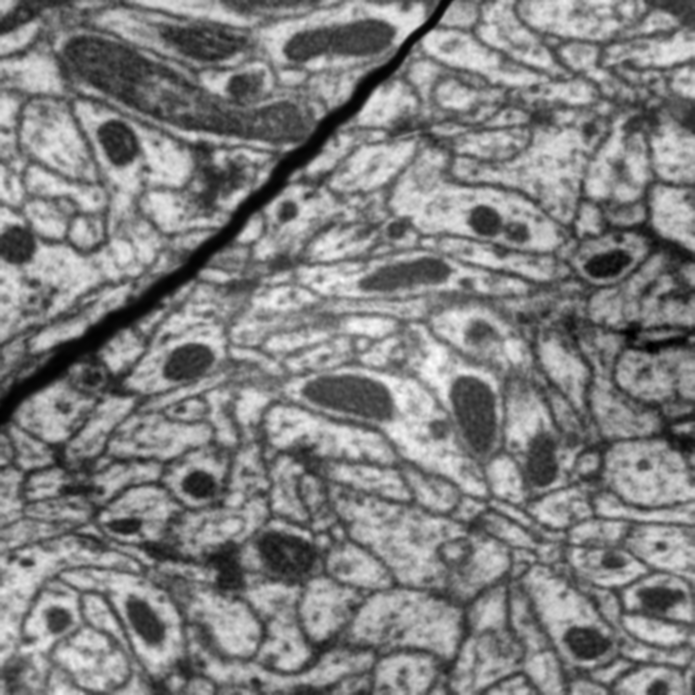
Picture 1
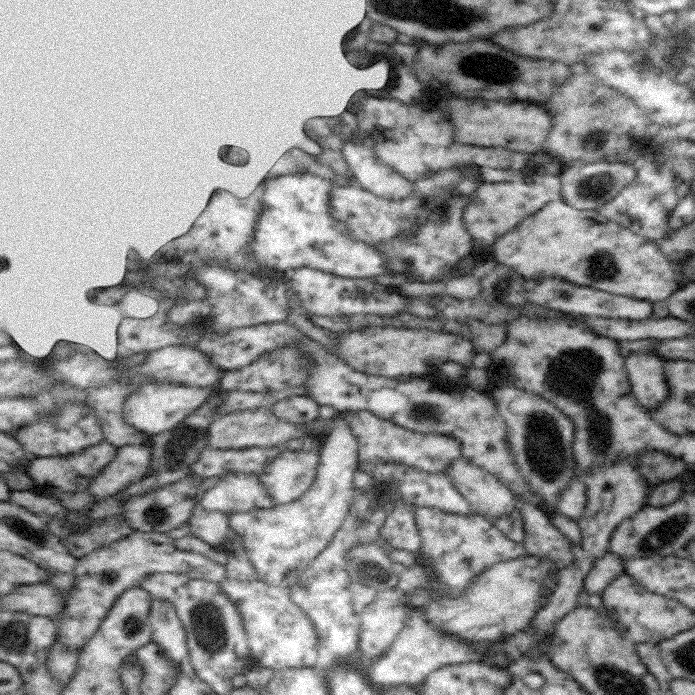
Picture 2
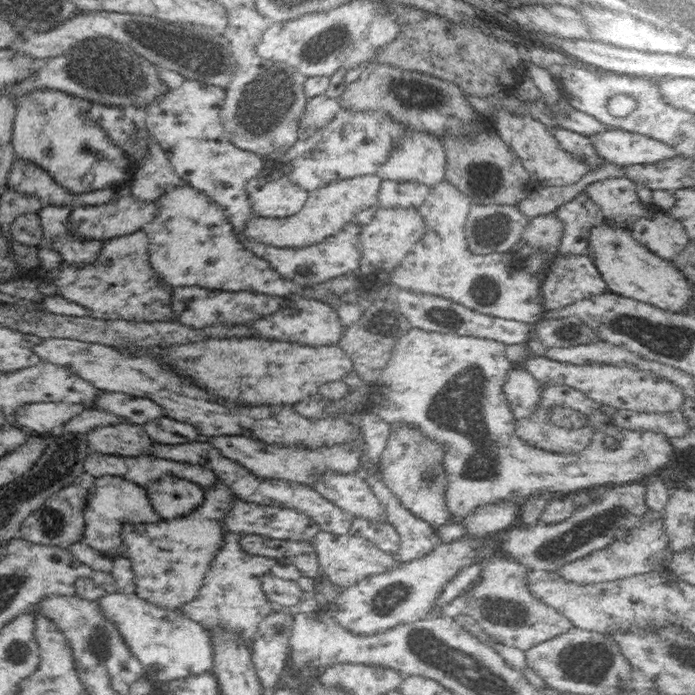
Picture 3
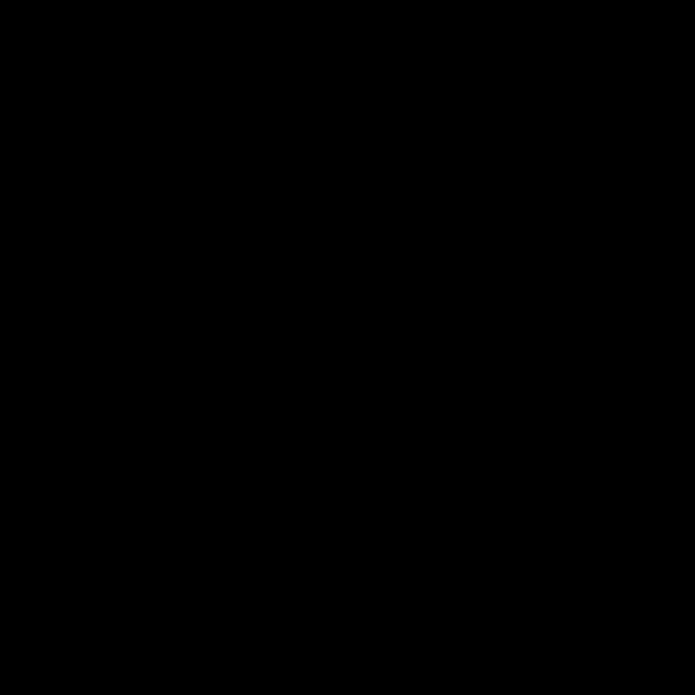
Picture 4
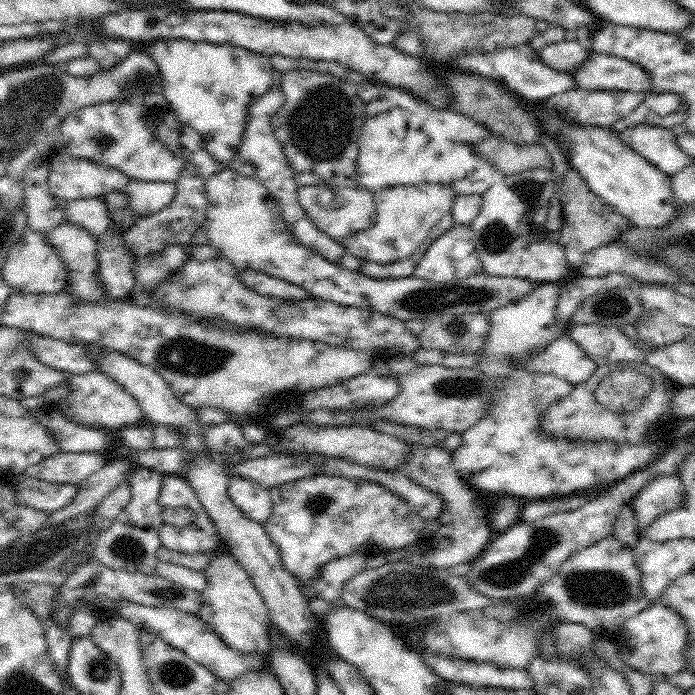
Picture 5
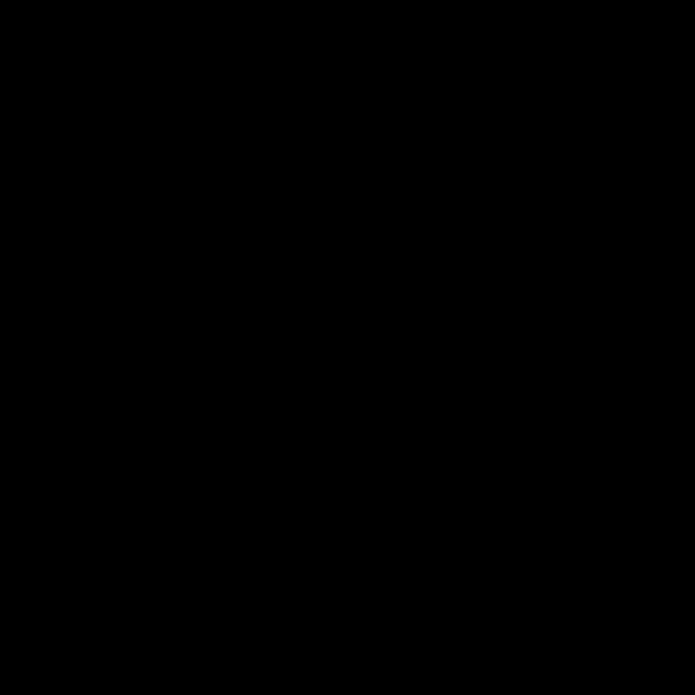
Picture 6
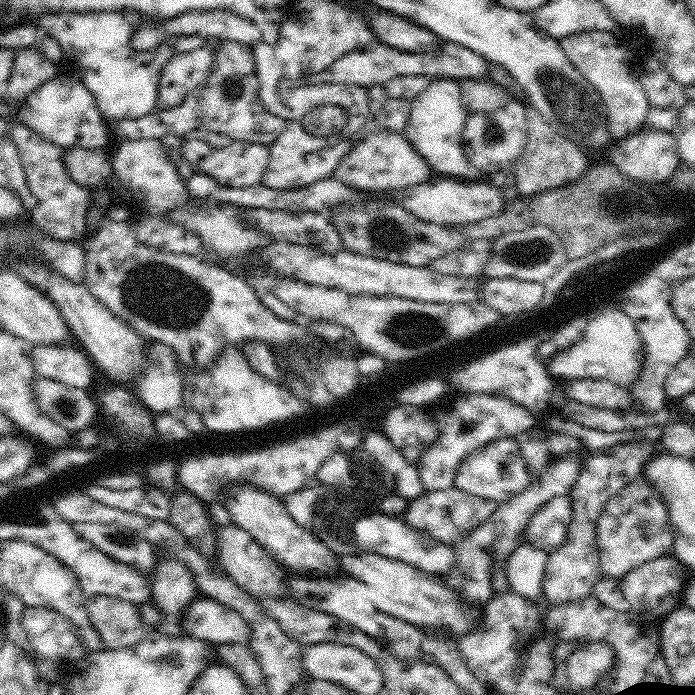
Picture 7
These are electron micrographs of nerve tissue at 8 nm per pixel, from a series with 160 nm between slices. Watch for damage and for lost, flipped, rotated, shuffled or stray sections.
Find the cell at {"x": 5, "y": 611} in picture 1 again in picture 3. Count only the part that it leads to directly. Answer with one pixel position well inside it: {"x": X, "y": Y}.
{"x": 27, "y": 573}

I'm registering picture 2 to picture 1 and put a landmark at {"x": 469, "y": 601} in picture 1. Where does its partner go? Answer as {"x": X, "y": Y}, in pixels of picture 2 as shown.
{"x": 521, "y": 630}

